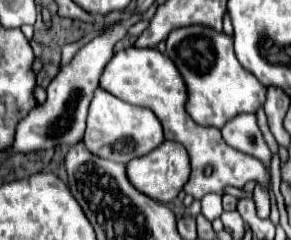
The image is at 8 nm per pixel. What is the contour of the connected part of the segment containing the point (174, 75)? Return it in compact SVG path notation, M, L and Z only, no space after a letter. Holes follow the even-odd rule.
M128 47L122 51L116 51L106 69L102 71L100 77L100 89L106 89L114 97L138 105L138 107L148 107L154 111L154 115L160 119L162 129L164 129L164 139L166 141L178 141L180 145L186 147L190 155L190 179L184 185L184 191L192 195L194 199L202 199L206 193L220 193L226 185L232 187L244 187L248 181L256 181L258 185L268 189L270 183L270 171L262 161L256 157L248 157L242 151L230 149L224 141L218 129L214 127L200 127L194 123L186 109L186 85L170 61L170 57L162 55L158 49L138 49L138 47ZM212 167L212 175L206 177L204 169Z

